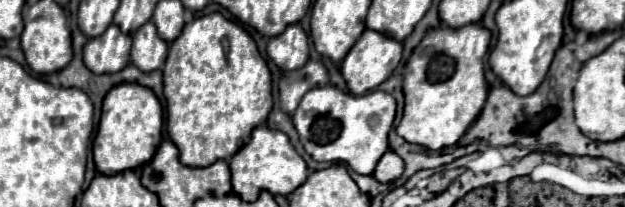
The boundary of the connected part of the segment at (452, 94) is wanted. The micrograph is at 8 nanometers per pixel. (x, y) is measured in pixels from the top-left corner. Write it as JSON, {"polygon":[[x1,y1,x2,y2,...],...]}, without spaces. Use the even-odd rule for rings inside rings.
{"polygon":[[465,24,461,28,437,26,427,30,405,64,405,112,397,126,401,138,429,150,441,150,453,146,467,132,487,100,483,56,489,50,489,40,491,32,481,24]]}

